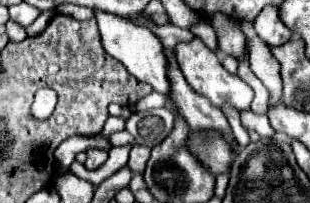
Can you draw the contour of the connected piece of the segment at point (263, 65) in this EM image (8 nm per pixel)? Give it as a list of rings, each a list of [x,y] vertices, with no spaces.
[[[241,19],[243,33],[251,39],[251,71],[261,79],[261,83],[269,91],[269,107],[275,107],[281,99],[281,79],[279,79],[279,65],[275,57],[267,51],[261,39],[257,39],[253,23],[249,19]]]

